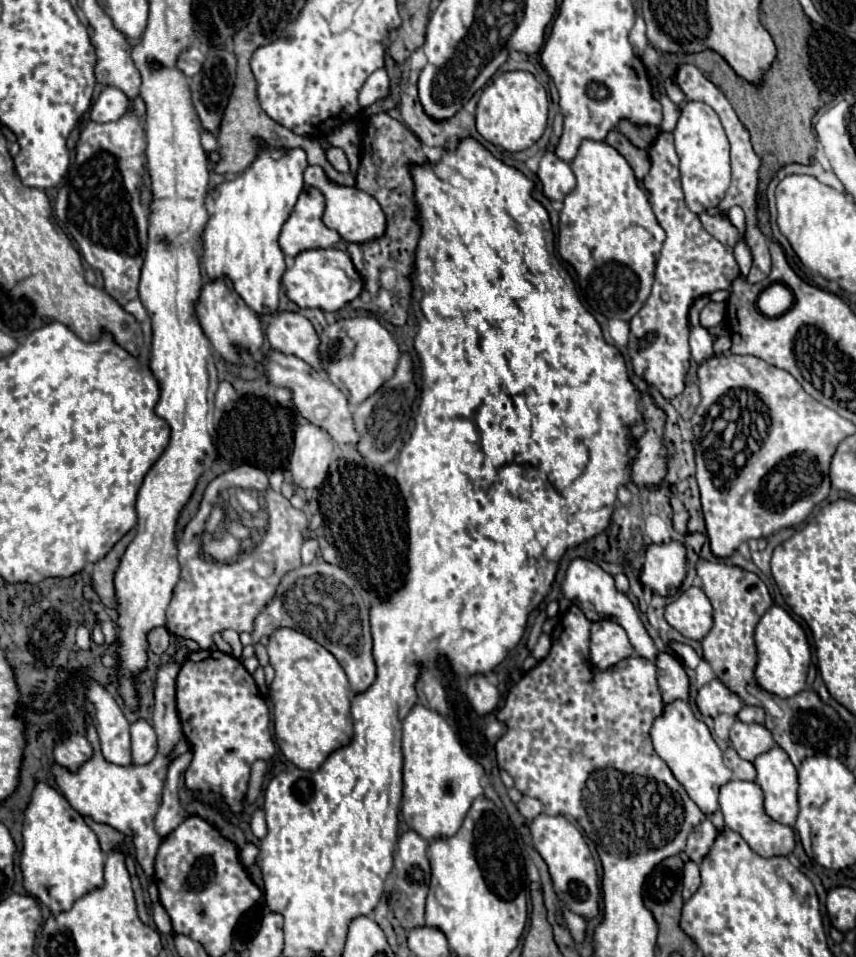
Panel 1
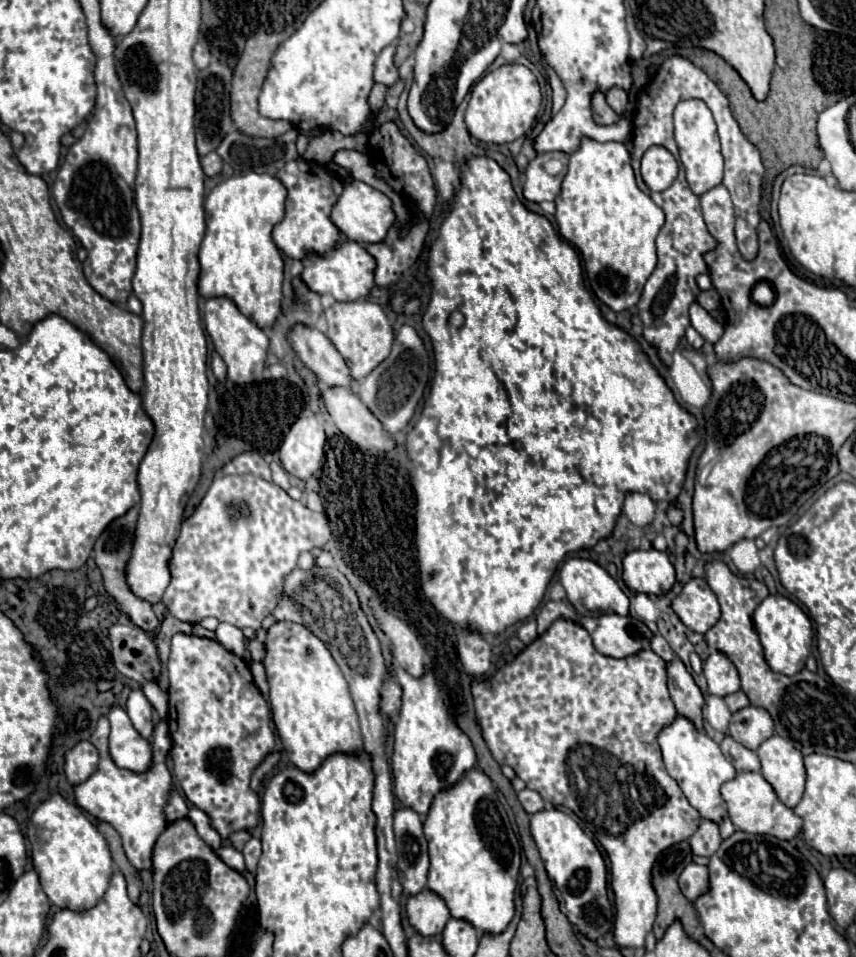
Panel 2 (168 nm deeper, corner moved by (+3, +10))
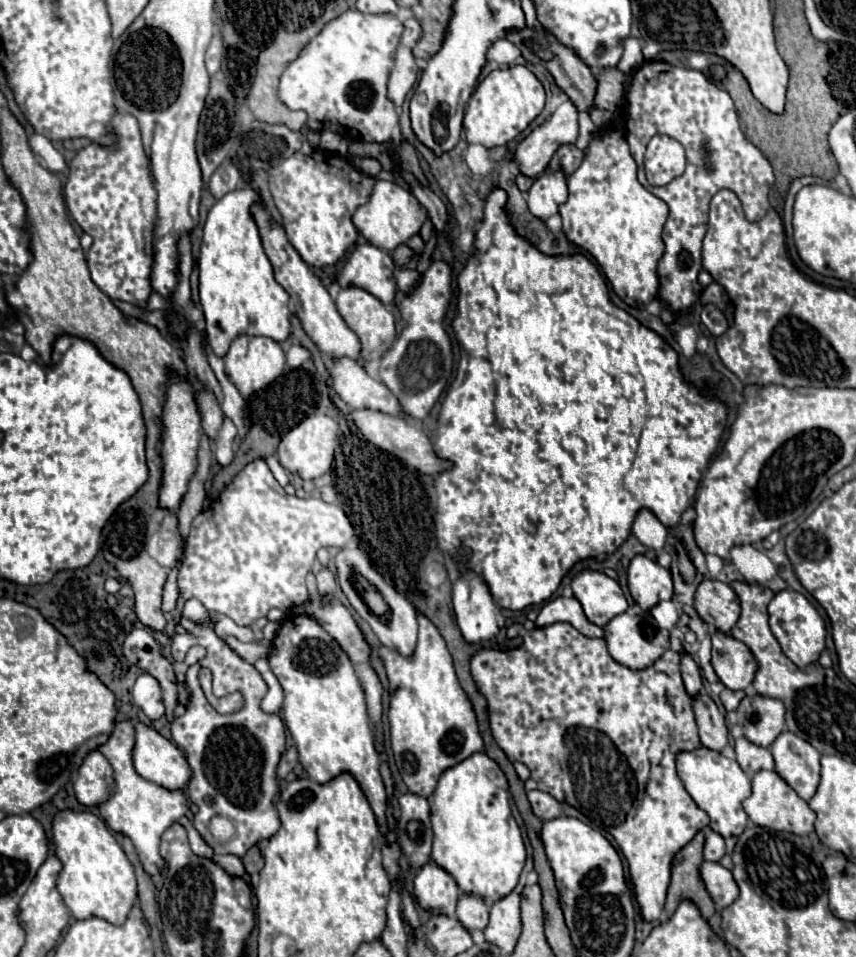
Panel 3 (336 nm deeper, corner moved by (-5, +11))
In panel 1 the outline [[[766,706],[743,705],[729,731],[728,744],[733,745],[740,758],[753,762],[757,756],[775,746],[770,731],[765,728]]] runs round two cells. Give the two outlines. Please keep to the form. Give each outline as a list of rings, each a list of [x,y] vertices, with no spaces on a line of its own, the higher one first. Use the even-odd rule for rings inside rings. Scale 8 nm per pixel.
[[[743,705],[743,708],[741,708],[740,712],[737,714],[737,718],[738,720],[745,723],[756,723],[764,725],[767,713],[768,710],[766,706],[758,707]]]
[[[735,717],[729,731],[728,744],[733,745],[740,758],[753,762],[757,756],[775,746],[775,740],[763,724],[745,723]]]

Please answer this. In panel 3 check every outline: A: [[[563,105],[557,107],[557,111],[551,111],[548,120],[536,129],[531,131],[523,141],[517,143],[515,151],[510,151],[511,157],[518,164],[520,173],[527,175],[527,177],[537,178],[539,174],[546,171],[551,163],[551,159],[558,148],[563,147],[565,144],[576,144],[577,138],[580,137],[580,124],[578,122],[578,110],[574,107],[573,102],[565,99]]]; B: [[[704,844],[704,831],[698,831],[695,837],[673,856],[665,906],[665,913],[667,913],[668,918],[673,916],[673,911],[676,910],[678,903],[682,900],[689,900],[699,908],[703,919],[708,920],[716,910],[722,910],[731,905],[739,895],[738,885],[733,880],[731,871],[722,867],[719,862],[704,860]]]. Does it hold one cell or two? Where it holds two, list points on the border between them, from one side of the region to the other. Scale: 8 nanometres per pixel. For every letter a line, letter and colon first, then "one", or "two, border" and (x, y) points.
A: one
B: two, border (703, 859), (699, 865), (699, 877), (716, 909)

